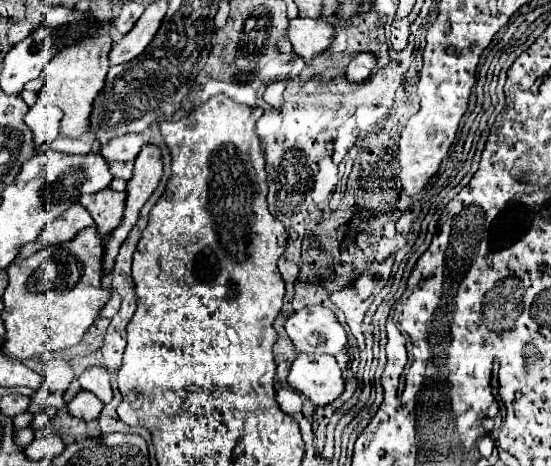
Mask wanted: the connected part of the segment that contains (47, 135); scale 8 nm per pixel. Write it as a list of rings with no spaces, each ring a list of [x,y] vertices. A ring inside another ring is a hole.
[[[40,99],[30,111],[26,113],[24,121],[34,133],[36,145],[42,143],[52,143],[58,137],[58,125],[62,119],[62,111],[54,105],[48,105],[44,99]]]

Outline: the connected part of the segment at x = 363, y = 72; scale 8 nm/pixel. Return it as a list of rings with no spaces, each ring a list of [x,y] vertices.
[[[368,53],[356,55],[354,61],[348,65],[348,79],[352,83],[360,83],[360,81],[370,77],[374,67],[376,67],[376,59],[372,55],[368,55]]]

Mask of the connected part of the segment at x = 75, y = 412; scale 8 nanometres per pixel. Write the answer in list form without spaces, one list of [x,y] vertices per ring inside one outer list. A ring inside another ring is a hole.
[[[80,391],[68,405],[66,405],[68,413],[72,417],[78,417],[82,421],[94,421],[100,411],[102,411],[102,403],[98,401],[98,397],[94,397],[94,393],[90,391]]]

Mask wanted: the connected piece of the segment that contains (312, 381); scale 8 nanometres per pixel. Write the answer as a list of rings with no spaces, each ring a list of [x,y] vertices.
[[[298,353],[288,373],[288,385],[316,405],[328,405],[344,391],[342,371],[332,355]]]

